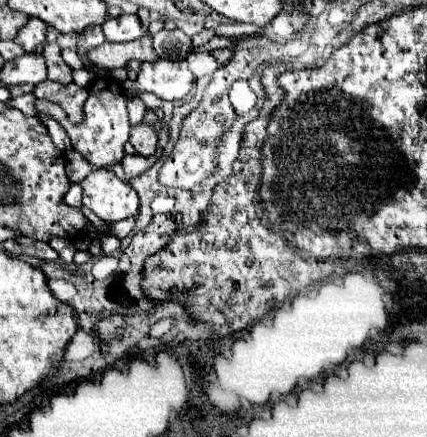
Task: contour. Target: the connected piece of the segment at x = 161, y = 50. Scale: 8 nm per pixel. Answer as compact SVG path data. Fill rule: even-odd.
M161 30L153 36L153 48L159 58L187 58L193 50L191 38L181 30Z

